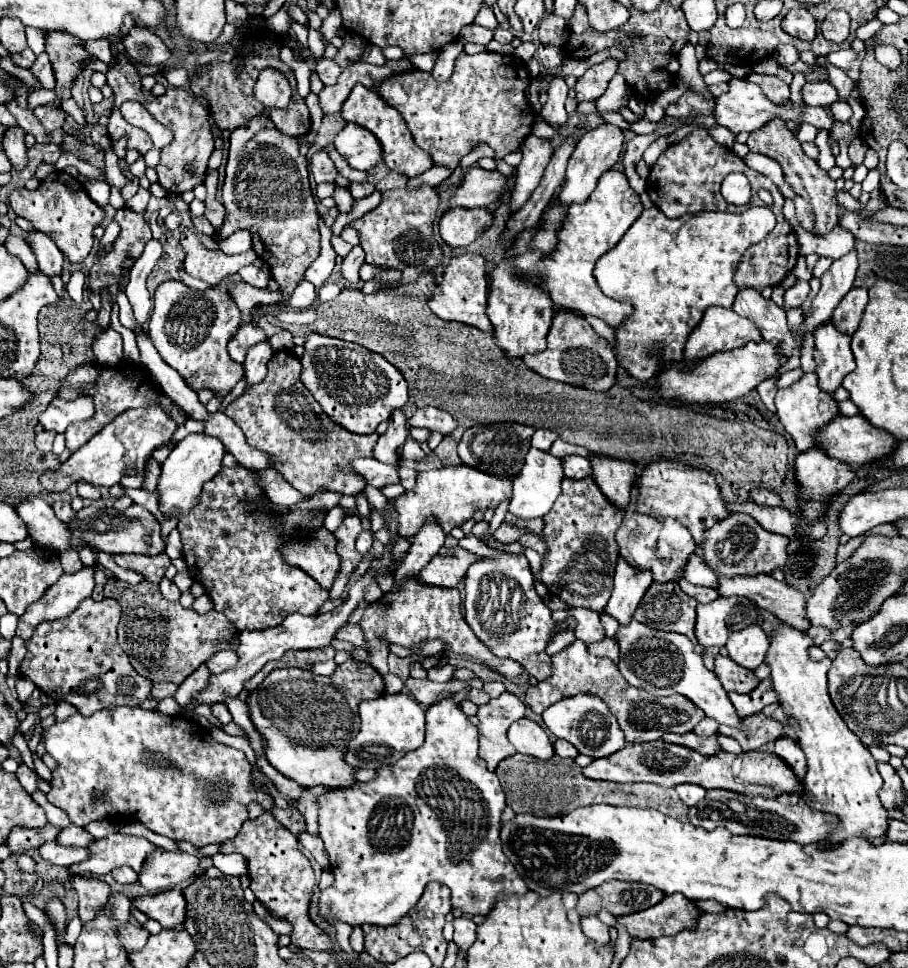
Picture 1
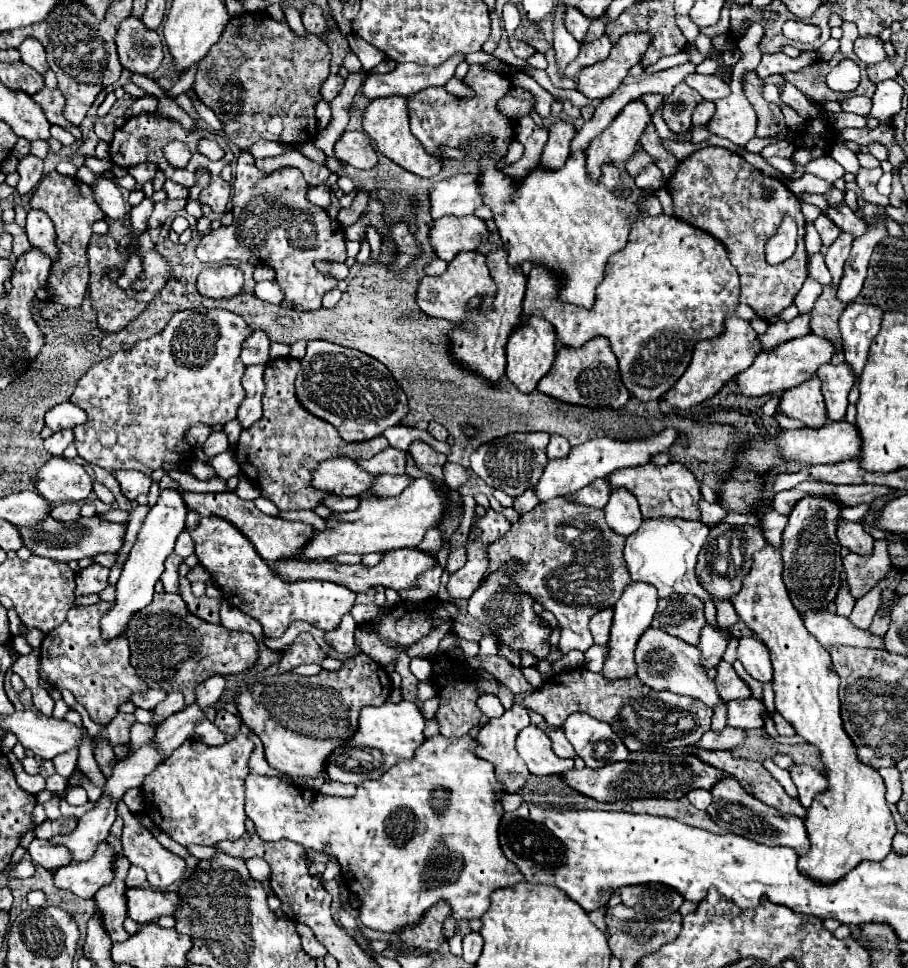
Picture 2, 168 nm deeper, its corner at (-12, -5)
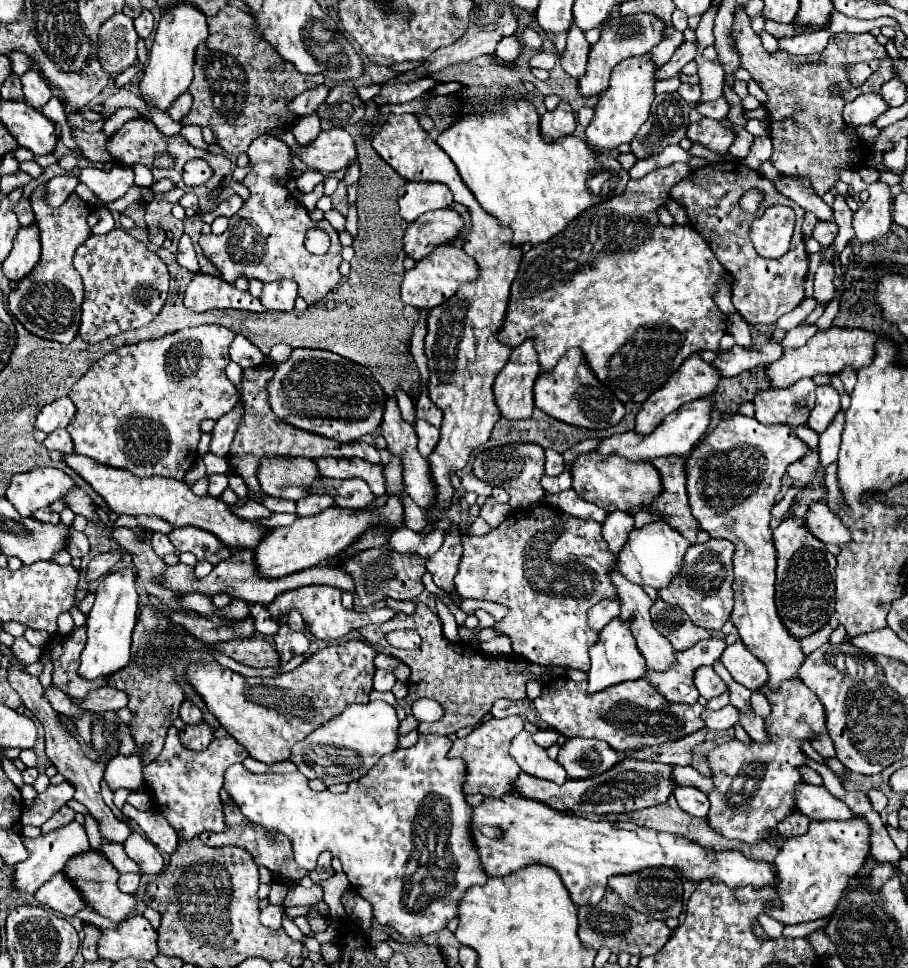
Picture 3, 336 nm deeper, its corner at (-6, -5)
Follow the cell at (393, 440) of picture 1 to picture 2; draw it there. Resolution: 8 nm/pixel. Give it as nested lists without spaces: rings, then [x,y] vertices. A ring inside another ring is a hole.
[[[389,446],[387,450],[369,460],[357,460],[357,466],[371,474],[405,474],[405,458],[405,452]]]

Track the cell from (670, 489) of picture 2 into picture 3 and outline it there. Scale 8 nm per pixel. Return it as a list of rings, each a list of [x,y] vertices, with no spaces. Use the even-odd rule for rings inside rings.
[[[595,452],[591,454],[581,454],[577,458],[577,462],[571,468],[573,474],[573,488],[575,492],[587,500],[593,502],[601,508],[605,508],[607,512],[615,512],[615,510],[623,510],[623,512],[637,512],[643,508],[651,508],[653,500],[661,494],[661,472],[657,472],[657,468],[649,462],[629,462],[625,458],[619,456],[609,456],[607,460],[603,460],[601,456],[597,456]]]

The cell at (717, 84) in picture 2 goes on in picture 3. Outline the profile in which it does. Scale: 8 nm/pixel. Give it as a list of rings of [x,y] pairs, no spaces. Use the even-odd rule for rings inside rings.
[[[681,84],[677,92],[681,94],[683,100],[687,100],[691,104],[695,104],[695,102],[701,100],[701,86],[699,84]]]

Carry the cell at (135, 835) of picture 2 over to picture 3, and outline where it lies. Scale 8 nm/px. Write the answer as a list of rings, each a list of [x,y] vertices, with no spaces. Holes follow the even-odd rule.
[[[131,832],[129,838],[123,844],[127,856],[131,860],[135,860],[141,868],[141,874],[161,874],[165,870],[165,860],[161,856],[161,852],[157,850],[157,846],[153,842],[149,842],[143,834],[139,832]]]

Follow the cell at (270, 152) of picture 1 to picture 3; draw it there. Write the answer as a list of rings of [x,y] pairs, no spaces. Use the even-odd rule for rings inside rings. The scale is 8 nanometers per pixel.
[[[264,134],[263,136],[255,139],[248,149],[255,149],[255,157],[258,157],[258,162],[255,162],[255,174],[253,178],[243,178],[243,186],[249,190],[249,198],[245,198],[243,206],[239,208],[239,212],[229,218],[229,228],[215,236],[213,233],[201,234],[199,238],[199,246],[203,250],[203,254],[217,266],[217,270],[221,272],[221,278],[227,280],[229,284],[233,284],[237,280],[237,276],[247,276],[247,278],[259,278],[259,280],[283,280],[283,278],[289,278],[289,280],[295,280],[297,286],[299,286],[299,296],[307,302],[307,304],[315,304],[319,300],[325,298],[327,292],[331,292],[341,274],[339,274],[339,264],[341,264],[341,242],[339,242],[339,236],[337,236],[337,230],[327,222],[327,220],[311,220],[309,212],[305,210],[305,206],[301,206],[293,196],[291,192],[287,190],[285,184],[281,184],[283,178],[289,178],[291,172],[293,172],[293,154],[291,154],[290,147],[283,141],[275,138],[271,135]],[[313,228],[319,228],[319,230],[325,230],[331,238],[331,248],[327,254],[323,256],[315,256],[311,254],[307,248],[305,248],[305,234],[307,230],[313,230]]]

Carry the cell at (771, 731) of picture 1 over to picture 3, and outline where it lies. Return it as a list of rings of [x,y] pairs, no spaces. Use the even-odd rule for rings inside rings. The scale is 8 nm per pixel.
[[[701,728],[697,734],[691,734],[681,740],[665,742],[661,746],[649,746],[643,750],[635,750],[635,758],[645,758],[645,760],[655,760],[655,762],[665,762],[665,764],[675,764],[675,766],[689,766],[693,760],[693,748],[701,742],[705,742],[709,728]]]

